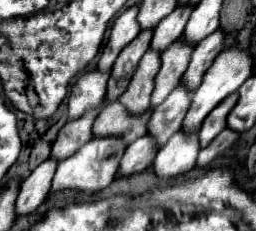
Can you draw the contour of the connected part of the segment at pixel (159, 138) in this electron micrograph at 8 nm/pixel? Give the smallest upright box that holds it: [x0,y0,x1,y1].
[147,84,193,148]

